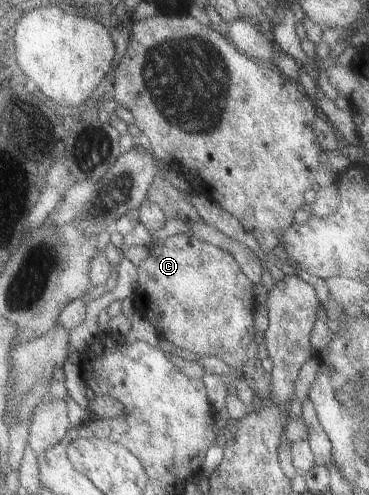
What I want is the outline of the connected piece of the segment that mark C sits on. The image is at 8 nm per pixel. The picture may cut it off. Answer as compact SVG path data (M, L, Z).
M191 230L153 244L151 253L137 264L136 271L136 289L132 292L134 312L139 312L138 315L144 320L149 320L155 326L156 334L175 347L201 357L217 358L235 369L243 364L246 347L257 332L253 325L256 304L250 280L225 250L202 242L196 230Z

